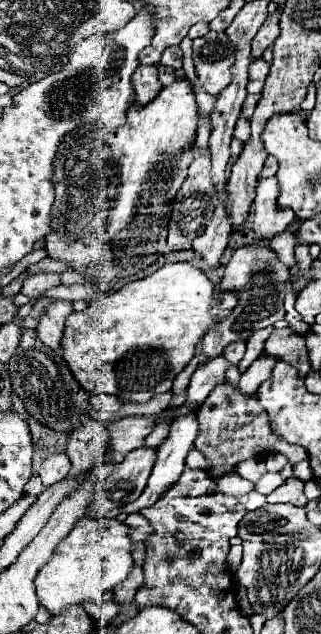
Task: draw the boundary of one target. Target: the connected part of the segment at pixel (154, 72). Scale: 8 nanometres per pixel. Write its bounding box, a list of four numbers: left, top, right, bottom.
[134,65,162,103]

